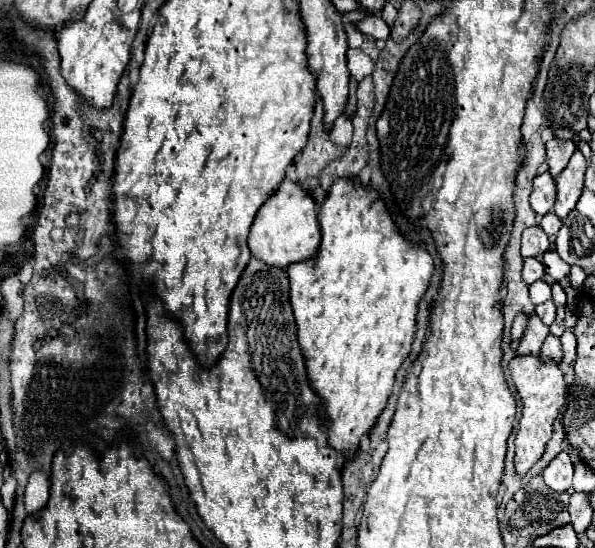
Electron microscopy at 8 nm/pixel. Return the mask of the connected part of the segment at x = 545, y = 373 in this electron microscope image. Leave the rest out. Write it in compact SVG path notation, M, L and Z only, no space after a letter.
M516 356L510 362L510 376L516 384L520 402L522 402L522 418L520 428L516 432L516 476L522 478L534 462L540 460L540 456L546 450L546 444L552 438L552 424L558 418L558 414L566 412L566 382L562 376L562 370L554 362L542 362L538 356Z

